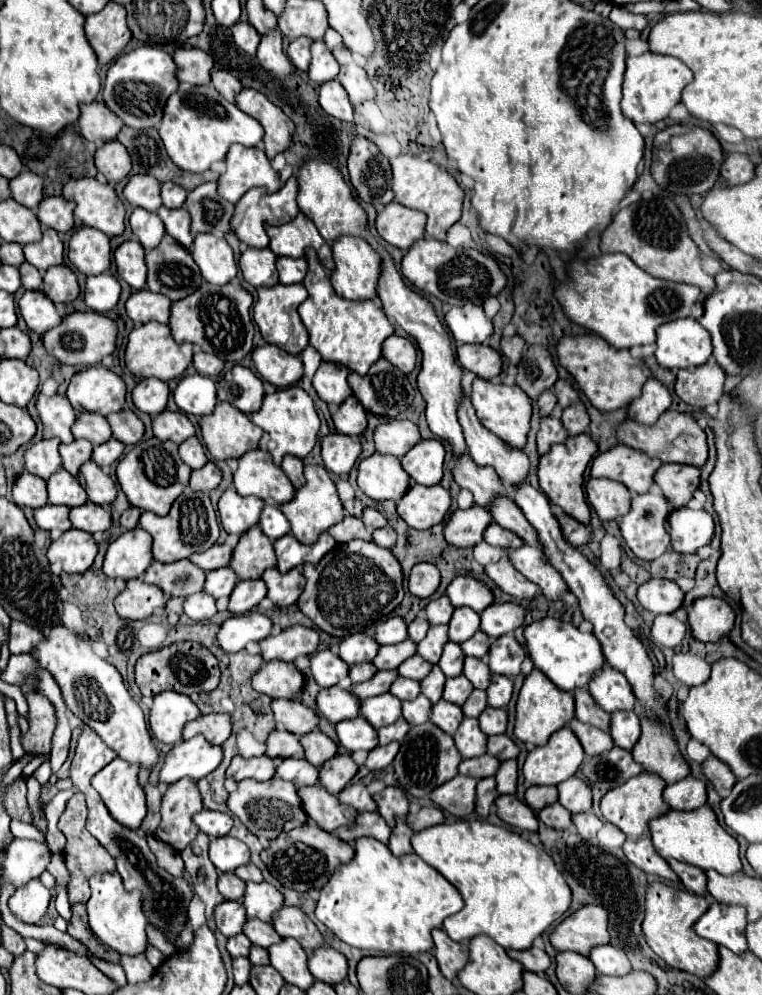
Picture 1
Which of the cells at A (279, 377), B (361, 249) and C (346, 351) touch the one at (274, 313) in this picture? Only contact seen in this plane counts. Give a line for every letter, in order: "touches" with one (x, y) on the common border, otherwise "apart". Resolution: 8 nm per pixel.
A: touches (283, 349)
B: apart
C: touches (298, 312)

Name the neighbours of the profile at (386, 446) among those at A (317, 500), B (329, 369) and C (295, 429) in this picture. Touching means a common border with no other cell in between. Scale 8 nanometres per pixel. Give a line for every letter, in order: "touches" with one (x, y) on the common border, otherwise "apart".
A: apart
B: apart
C: apart

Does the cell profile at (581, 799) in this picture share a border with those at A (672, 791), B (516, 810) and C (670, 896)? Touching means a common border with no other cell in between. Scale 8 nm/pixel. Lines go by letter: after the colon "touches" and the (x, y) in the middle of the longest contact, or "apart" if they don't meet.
A: apart
B: apart
C: apart

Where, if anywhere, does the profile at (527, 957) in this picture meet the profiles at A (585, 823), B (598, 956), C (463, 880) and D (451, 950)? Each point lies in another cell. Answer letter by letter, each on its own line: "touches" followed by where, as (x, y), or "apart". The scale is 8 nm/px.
A: apart
B: apart
C: touches (519, 949)
D: apart

